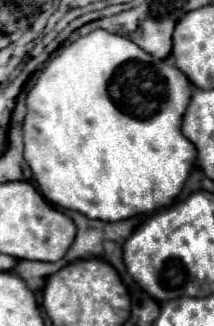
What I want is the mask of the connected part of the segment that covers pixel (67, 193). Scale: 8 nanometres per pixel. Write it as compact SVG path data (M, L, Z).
M95 29L89 35L79 37L77 41L62 46L49 58L47 65L39 73L35 87L27 93L27 117L23 121L25 159L33 171L33 179L37 181L43 197L61 209L79 211L89 219L101 219L101 221L121 221L121 219L129 219L133 215L151 213L155 209L169 207L173 203L173 199L179 195L179 191L183 189L183 183L189 177L191 165L195 161L193 143L181 135L181 119L183 119L183 113L191 99L191 89L193 87L191 87L189 79L171 61L153 59L149 53L139 49L133 41L113 35L113 33L107 33L103 29Z

